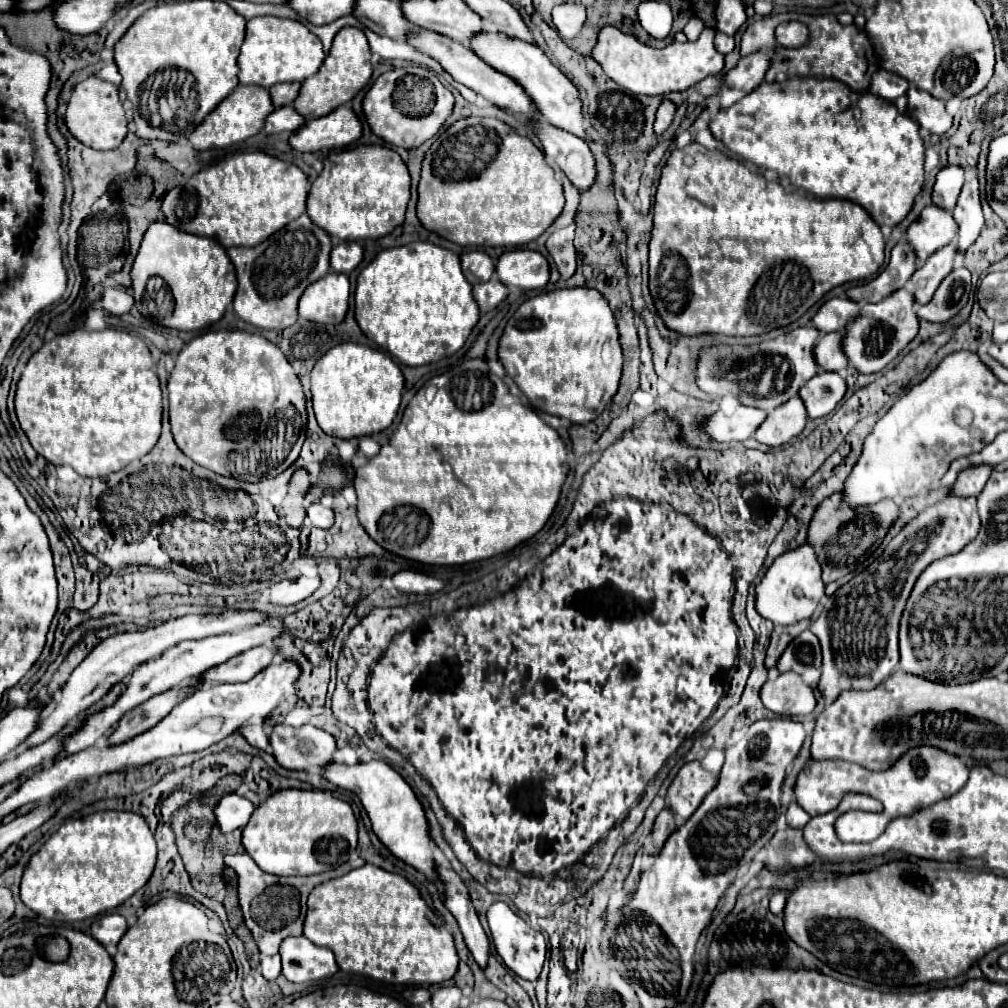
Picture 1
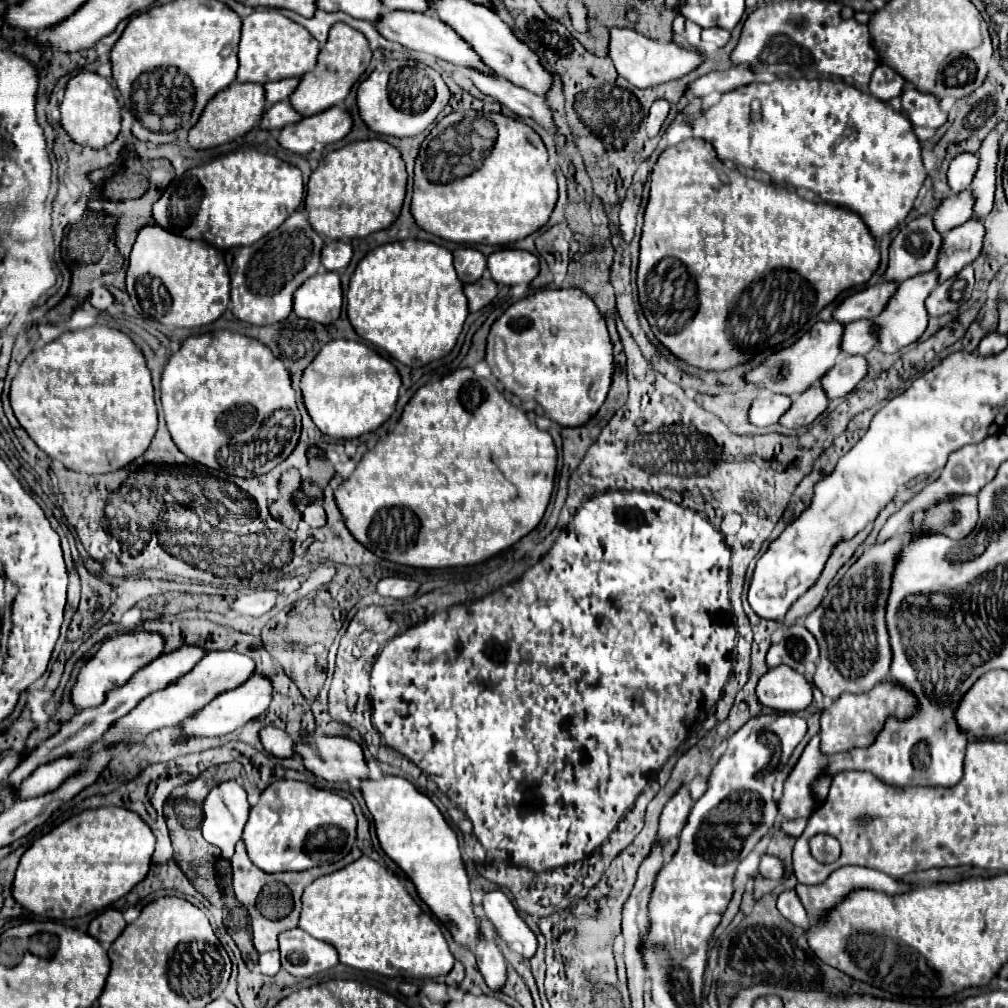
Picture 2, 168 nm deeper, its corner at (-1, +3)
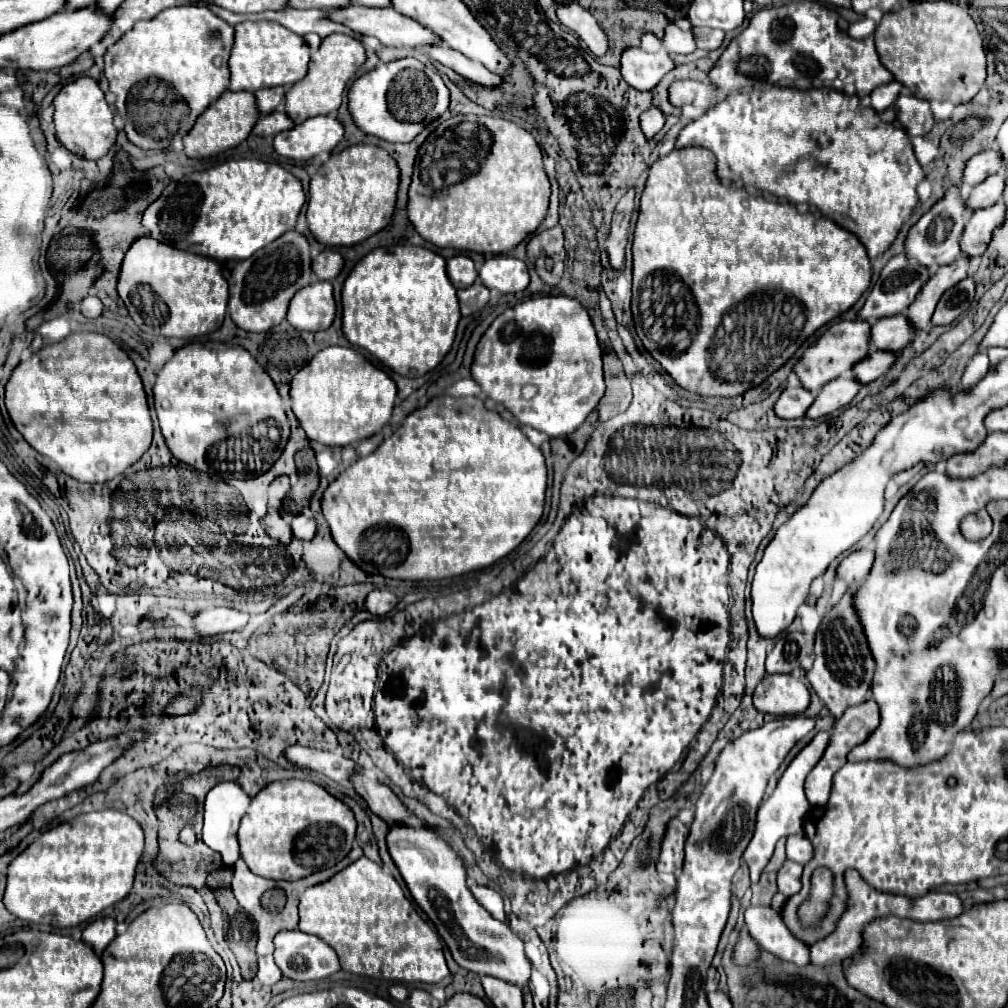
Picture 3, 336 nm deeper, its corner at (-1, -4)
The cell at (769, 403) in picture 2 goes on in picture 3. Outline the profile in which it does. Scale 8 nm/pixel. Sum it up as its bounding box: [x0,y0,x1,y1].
[774,387,814,419]

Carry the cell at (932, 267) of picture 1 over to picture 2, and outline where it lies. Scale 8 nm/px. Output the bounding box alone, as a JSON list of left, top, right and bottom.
[940,216,984,282]

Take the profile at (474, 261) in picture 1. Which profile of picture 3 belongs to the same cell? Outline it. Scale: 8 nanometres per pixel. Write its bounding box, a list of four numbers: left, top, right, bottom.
[446,255,478,289]

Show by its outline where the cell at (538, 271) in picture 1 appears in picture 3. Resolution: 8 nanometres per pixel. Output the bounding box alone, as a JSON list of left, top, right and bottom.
[478,257,530,293]

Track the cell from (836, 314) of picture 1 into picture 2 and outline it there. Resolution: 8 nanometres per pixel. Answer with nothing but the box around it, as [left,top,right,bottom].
[834,280,898,324]

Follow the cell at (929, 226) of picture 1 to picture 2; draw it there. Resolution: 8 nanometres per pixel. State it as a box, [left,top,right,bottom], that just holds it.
[932,190,974,232]

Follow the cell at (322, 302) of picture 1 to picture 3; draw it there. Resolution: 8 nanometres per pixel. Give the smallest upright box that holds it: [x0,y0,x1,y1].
[288,281,336,331]

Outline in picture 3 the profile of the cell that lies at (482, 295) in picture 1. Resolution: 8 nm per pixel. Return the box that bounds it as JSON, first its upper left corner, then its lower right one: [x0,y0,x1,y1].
[458,279,490,317]

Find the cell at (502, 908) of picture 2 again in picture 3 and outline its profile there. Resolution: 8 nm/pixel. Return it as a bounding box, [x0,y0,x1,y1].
[472,885,506,921]

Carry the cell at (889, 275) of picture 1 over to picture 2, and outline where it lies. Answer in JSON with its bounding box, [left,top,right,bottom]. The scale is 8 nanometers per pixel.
[886,214,944,282]

